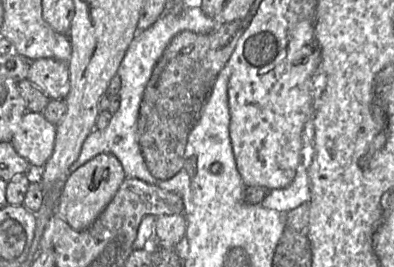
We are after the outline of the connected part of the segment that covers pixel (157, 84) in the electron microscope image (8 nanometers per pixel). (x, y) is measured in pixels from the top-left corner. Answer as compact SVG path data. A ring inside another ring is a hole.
M244 20L221 22L209 34L182 31L171 40L157 62L144 91L137 125L141 153L153 177L169 180L184 166L189 134L201 116L219 73L248 29L243 25Z

